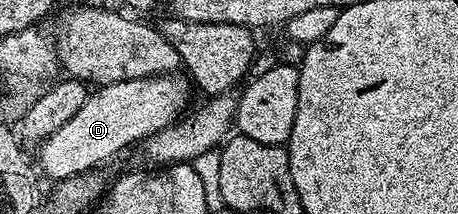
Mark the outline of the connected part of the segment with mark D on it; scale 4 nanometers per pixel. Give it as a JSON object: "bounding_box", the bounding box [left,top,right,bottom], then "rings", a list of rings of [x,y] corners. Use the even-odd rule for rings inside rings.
{"bounding_box":[39,74,190,182],"rings":[[[184,74],[134,78],[126,82],[99,85],[89,91],[86,102],[82,102],[74,118],[64,122],[39,145],[39,171],[44,171],[53,182],[68,180],[71,176],[96,170],[92,168],[106,163],[111,156],[118,155],[131,144],[146,142],[185,115],[188,86],[190,88],[190,80]]]}

